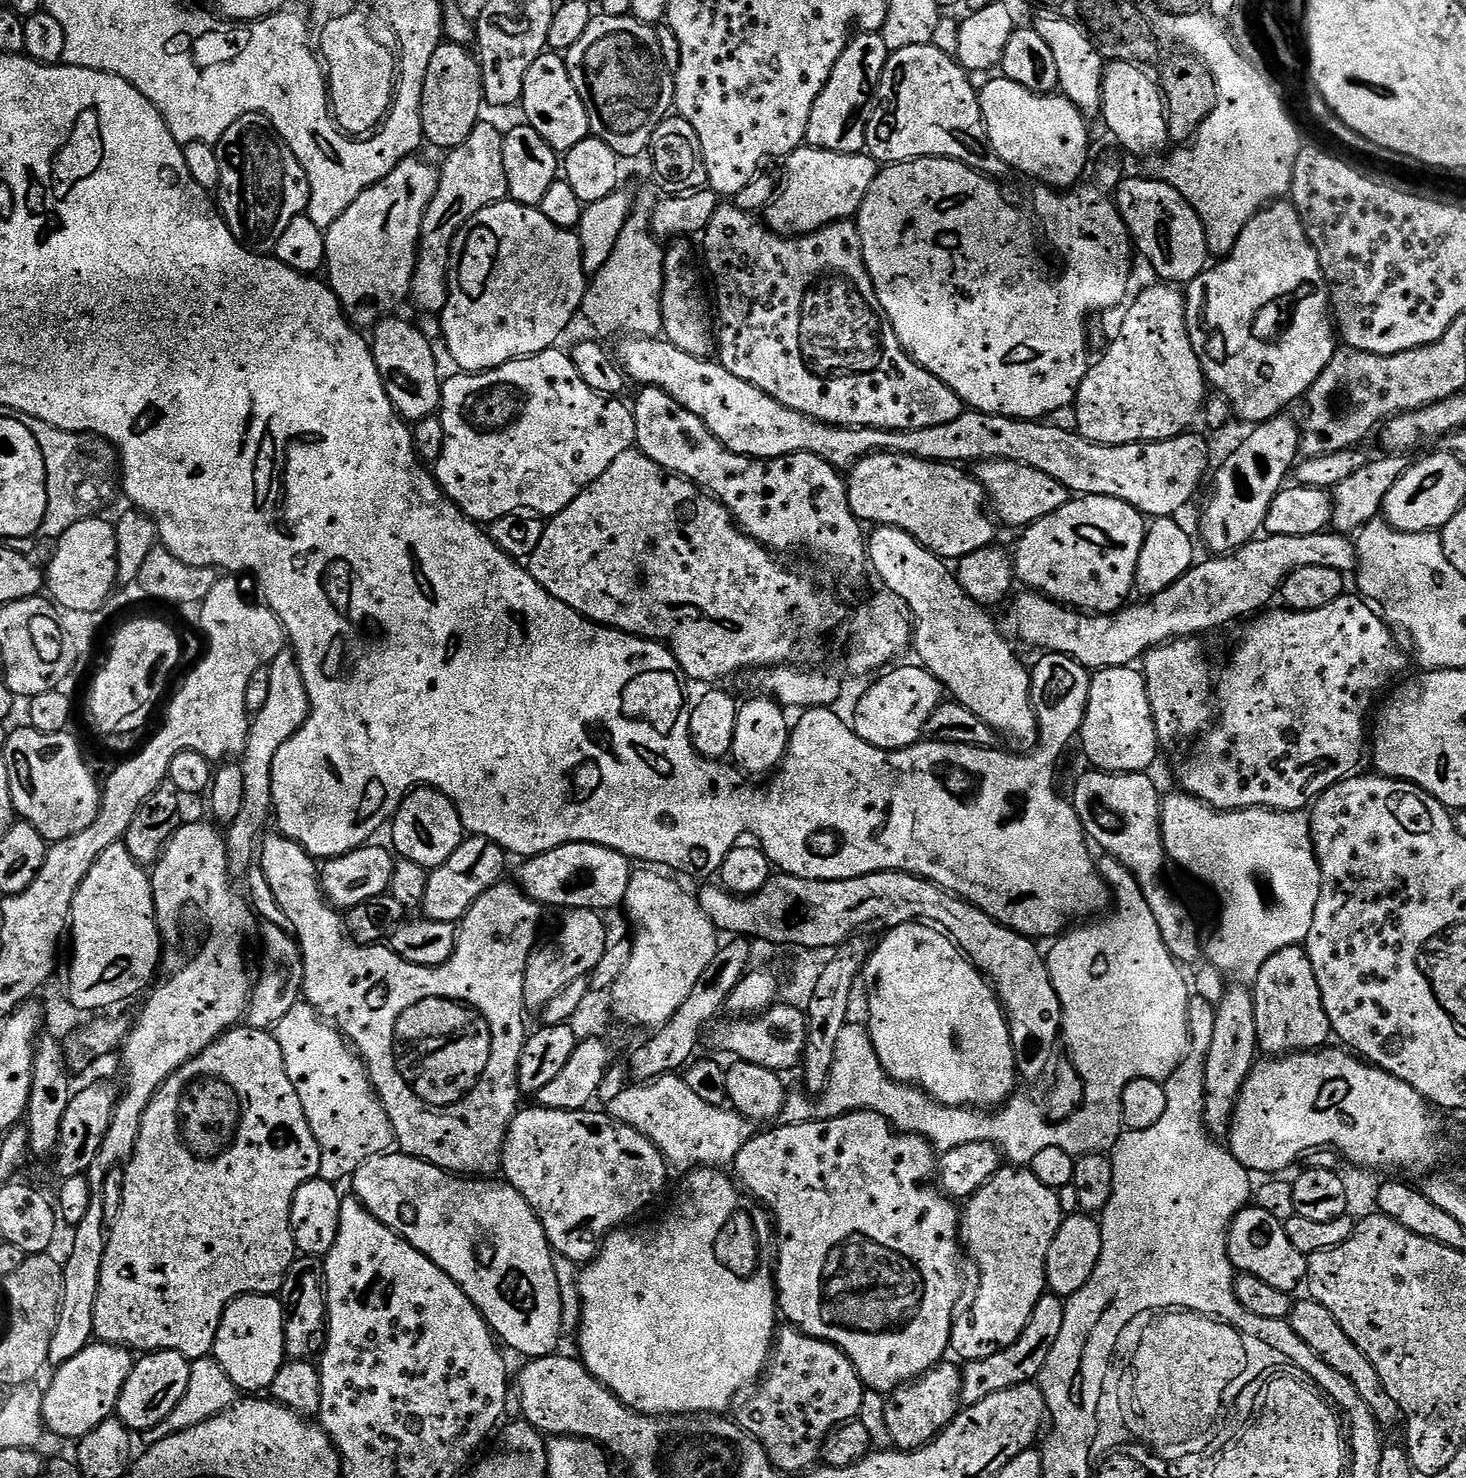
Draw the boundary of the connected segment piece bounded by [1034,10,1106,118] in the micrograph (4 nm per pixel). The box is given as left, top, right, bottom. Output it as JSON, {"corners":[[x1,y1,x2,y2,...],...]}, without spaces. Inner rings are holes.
{"corners":[[1047,10,1039,14,1041,16,1034,21,1034,27,1036,33,1048,43,1050,50,1054,53,1054,63,1058,65,1059,91,1067,96,1070,102,1074,102,1074,106,1084,117,1099,117,1102,106,1102,82,1106,67,1104,55,1096,49,1091,38,1077,26,1076,21,1067,20]]}

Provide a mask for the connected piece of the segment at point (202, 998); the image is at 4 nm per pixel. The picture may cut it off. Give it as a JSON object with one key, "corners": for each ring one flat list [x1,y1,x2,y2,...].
{"corners":[[181,823,178,831,164,847,164,853,161,854,159,862,150,872,152,897,156,907,156,924,160,928,161,937,168,941,176,940,179,936,200,936,204,949,185,968,178,969,169,980,162,981,156,989,153,987,147,993,148,1001,141,1006,140,1017,137,1018,136,1024,134,1020,122,1045,124,1068,128,1071,128,1077,124,1080,124,1088,122,1084,122,1091,119,1093,110,1122,110,1130,106,1130,106,1138,102,1138,98,1158,94,1158,86,1173,92,1191,90,1210,86,1210,82,1222,75,1224,73,1232,76,1233,72,1236,72,1249,68,1252,68,1260,63,1261,64,1281,60,1317,58,1326,54,1330,54,1338,50,1340,48,1355,48,1363,52,1366,66,1363,70,1358,74,1358,74,1354,82,1354,84,1347,94,1340,94,1306,98,1294,98,1282,102,1274,102,1258,106,1254,108,1245,108,1232,104,1222,106,1178,114,1168,127,1165,131,1160,142,1126,142,1114,146,1114,146,1106,150,1106,157,1090,187,1060,192,1060,199,1052,206,1050,206,1046,213,1044,229,1028,237,1027,245,1019,250,1003,250,976,248,980,248,972,244,969,244,927,248,924,250,904,245,893,243,891,240,893,232,885,234,877,228,868,228,841,225,833,215,823,207,823]]}

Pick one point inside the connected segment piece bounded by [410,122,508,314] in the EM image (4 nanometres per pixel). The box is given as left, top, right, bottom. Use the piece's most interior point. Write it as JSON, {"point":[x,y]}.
{"point":[473,176]}

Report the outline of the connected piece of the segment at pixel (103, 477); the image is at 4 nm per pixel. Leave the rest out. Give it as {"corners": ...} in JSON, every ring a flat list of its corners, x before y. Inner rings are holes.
{"corners":[[39,422,38,427,38,450,42,450,42,462,46,466,46,518,39,535,45,536,49,542,55,542,62,538,62,534,66,534,66,530,70,530,70,526,99,517,115,502,116,492,118,496,118,489,122,484,122,465,111,442,101,436,89,432,58,430,58,426,50,426,50,422]]}

